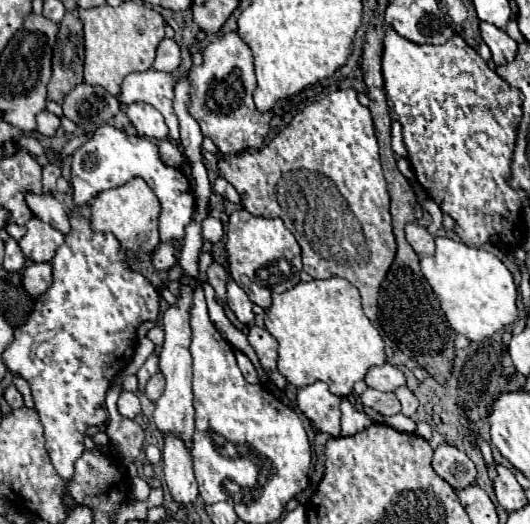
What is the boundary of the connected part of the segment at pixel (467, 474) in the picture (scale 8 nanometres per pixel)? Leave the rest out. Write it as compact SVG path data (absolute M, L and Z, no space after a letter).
M440 445L434 451L432 467L452 489L466 489L476 483L476 465L452 445Z

